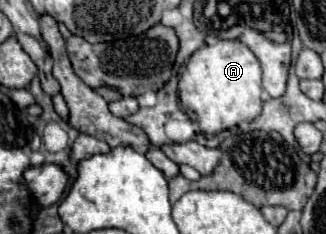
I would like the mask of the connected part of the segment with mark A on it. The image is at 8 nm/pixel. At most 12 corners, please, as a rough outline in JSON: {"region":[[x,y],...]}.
{"region":[[238,40],[202,46],[178,82],[210,138],[262,110],[258,58]]}

